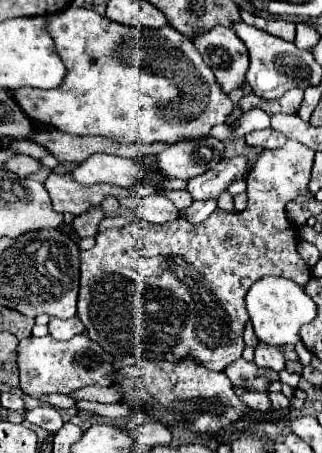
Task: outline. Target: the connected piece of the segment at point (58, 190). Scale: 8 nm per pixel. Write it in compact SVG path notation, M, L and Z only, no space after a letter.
M51 174L45 180L45 188L51 196L53 210L55 212L71 212L73 216L79 216L93 206L101 204L105 196L127 196L129 190L119 188L119 186L107 186L107 184L93 184L93 186L83 186L77 180L73 180L71 174Z

